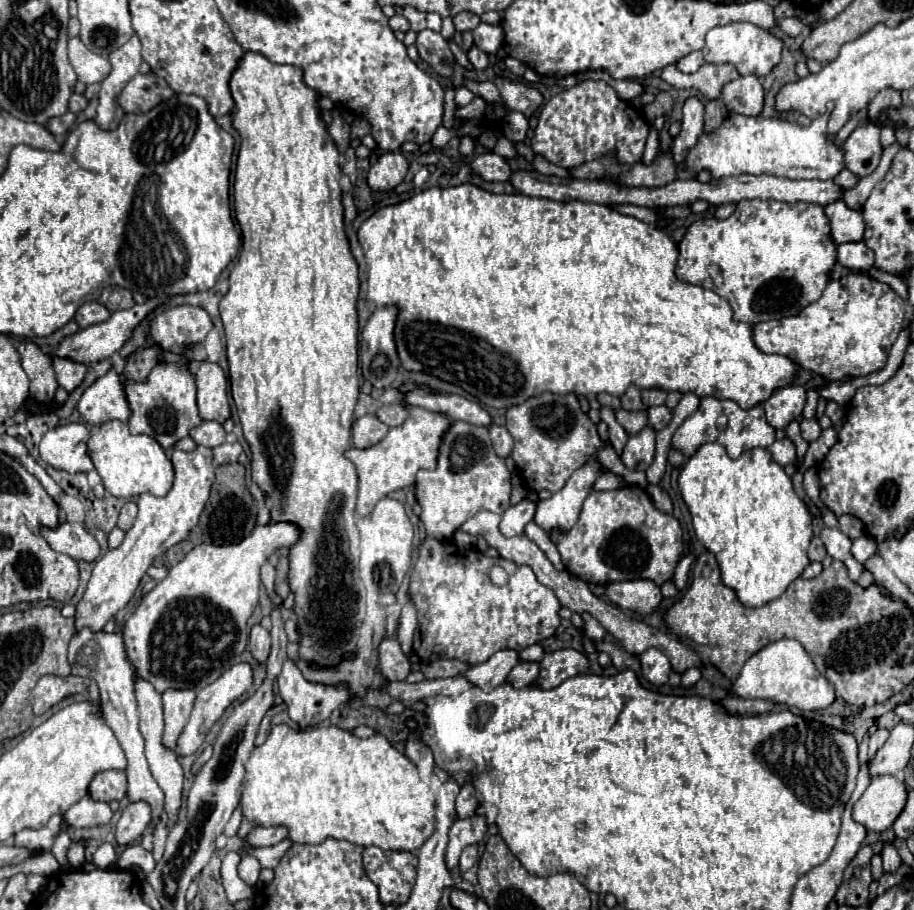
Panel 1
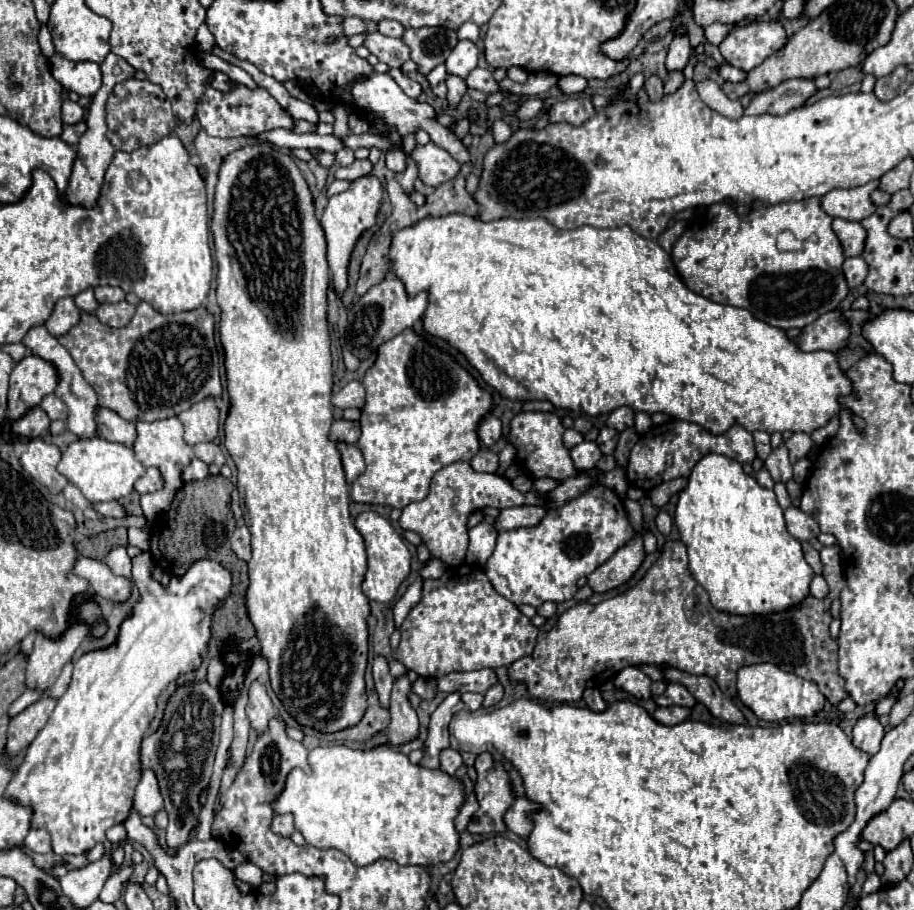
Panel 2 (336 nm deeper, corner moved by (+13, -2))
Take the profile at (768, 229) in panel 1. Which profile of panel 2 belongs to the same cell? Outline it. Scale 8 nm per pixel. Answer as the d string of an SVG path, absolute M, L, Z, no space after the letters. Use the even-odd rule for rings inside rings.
M805 198L799 202L783 202L775 206L763 206L757 202L753 210L743 218L735 214L735 210L727 202L723 202L711 206L703 222L693 224L683 232L683 236L673 244L671 256L685 286L695 294L701 294L719 304L747 308L755 314L755 318L783 330L803 328L815 322L819 316L837 310L841 300L849 294L841 268L845 256L841 242L831 228L831 222L833 218L821 208L821 198ZM783 230L801 230L817 234L821 236L821 240L805 242L805 248L801 252L779 252L775 240L777 234L781 234Z

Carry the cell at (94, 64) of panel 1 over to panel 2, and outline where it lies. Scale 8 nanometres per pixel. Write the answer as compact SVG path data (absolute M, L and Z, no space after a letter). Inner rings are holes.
M61 54L49 58L53 78L79 96L93 96L101 86L101 68L95 62L71 62Z

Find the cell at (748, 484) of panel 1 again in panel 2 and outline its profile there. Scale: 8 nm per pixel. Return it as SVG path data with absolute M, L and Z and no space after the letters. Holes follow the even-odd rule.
M721 454L703 456L693 468L687 488L679 494L675 524L687 546L689 570L707 590L709 600L717 610L739 616L773 614L799 606L809 596L813 568L805 562L799 540L787 532L783 510L773 490L759 486L753 476L743 472L739 462Z

